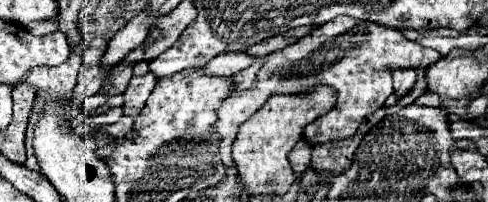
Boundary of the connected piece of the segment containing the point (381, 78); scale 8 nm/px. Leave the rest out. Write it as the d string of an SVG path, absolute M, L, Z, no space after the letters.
M338 16L316 28L296 44L260 58L256 64L234 76L236 90L230 94L230 98L224 100L218 110L216 132L222 136L220 156L226 166L234 166L230 150L238 126L246 122L272 94L300 94L300 90L308 92L318 84L332 86L338 94L338 102L328 114L316 118L316 122L306 126L304 138L310 144L348 138L358 130L360 122L382 108L386 98L392 94L392 68L424 70L438 62L438 58L440 54L436 50L406 40L398 30L350 16Z

